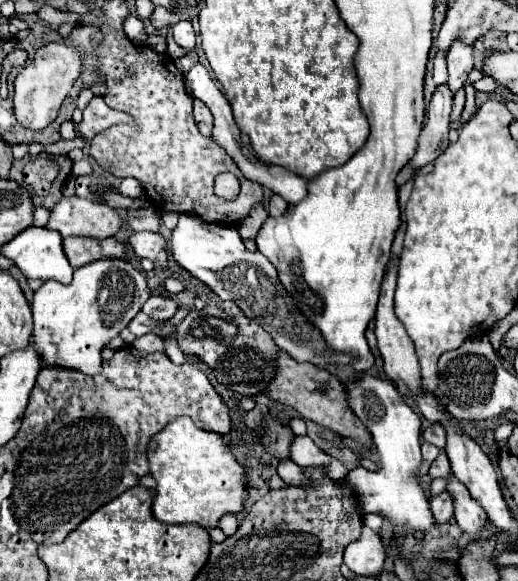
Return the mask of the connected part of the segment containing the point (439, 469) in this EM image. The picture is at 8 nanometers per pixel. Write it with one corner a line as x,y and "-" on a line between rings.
445,449
439,451
439,457
431,463
431,469
429,469
429,477
435,479
435,477
447,477
451,473
451,465
449,465
449,459
445,455

